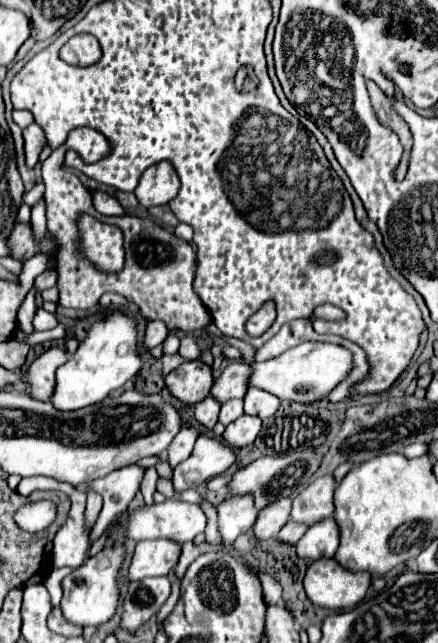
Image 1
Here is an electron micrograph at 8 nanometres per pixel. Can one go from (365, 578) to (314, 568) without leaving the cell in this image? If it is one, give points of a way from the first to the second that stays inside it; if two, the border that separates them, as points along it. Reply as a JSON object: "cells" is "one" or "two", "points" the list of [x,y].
{"cells":"one","points":[[355,579]]}

